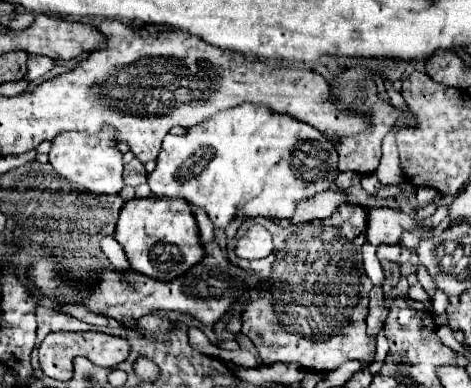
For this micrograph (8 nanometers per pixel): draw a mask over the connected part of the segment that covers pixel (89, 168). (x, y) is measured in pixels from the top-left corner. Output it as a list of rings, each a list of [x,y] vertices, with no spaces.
[[[109,127],[101,135],[87,135],[87,133],[73,133],[73,131],[61,133],[51,141],[49,163],[61,177],[65,177],[67,181],[79,185],[89,193],[111,195],[123,189],[123,179],[121,179],[123,161],[121,161],[121,153],[115,147],[115,139]]]

